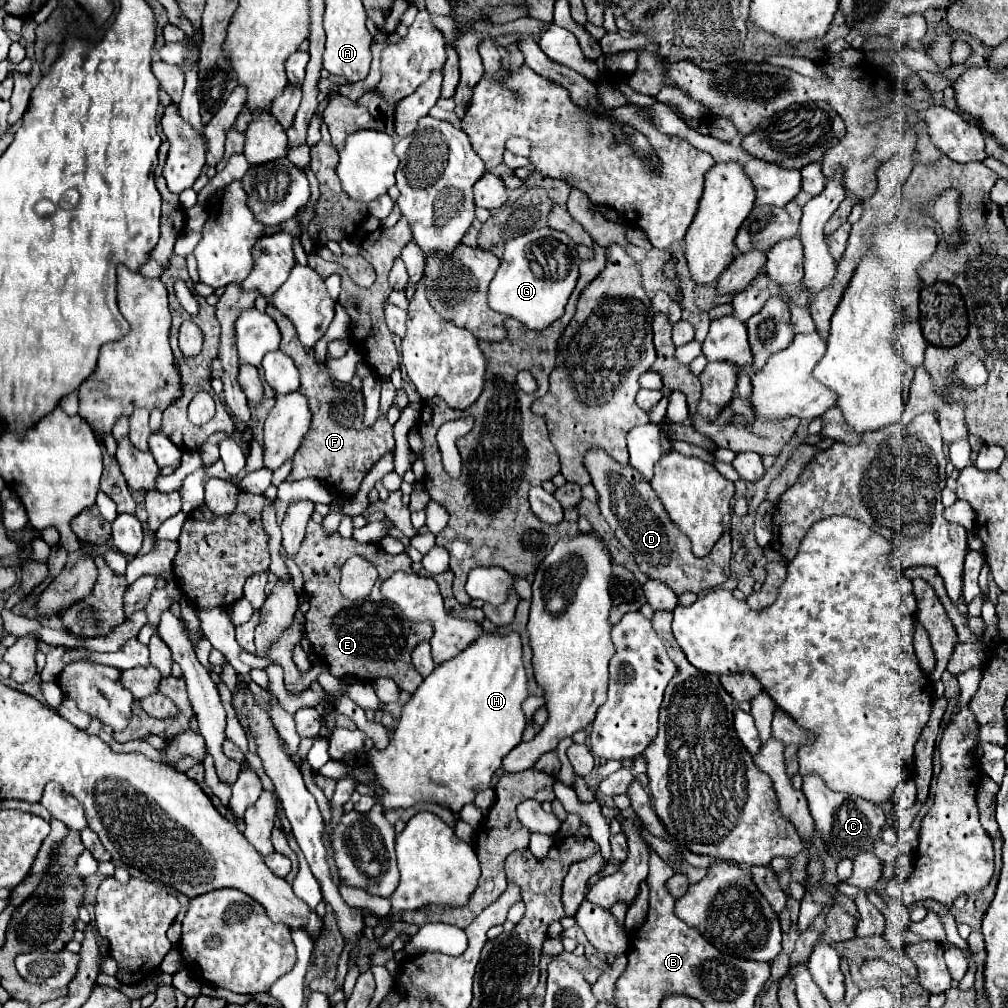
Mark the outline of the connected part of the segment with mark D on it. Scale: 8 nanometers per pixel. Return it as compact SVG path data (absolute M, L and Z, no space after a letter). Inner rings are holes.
M589 449L585 455L585 469L591 475L591 483L599 493L601 515L615 531L615 537L623 547L627 547L639 569L651 579L663 581L673 589L673 593L681 595L685 591L701 593L711 587L719 587L729 579L729 561L731 561L731 539L721 537L713 551L701 559L691 553L691 545L687 537L671 523L661 501L657 499L653 487L645 477L633 469L631 465L621 465L609 457L603 449Z

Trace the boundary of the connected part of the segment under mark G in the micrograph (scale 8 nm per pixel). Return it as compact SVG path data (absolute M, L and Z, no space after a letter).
M541 227L505 243L501 267L489 285L491 309L521 321L525 327L541 331L549 327L561 313L579 279L579 263L575 243L567 233Z

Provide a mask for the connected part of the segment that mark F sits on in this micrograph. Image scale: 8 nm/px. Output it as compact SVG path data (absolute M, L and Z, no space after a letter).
M273 305L267 307L267 315L279 325L279 331L283 335L279 349L295 361L295 365L301 373L299 391L309 397L309 407L313 413L311 427L293 457L291 477L293 479L315 477L315 479L327 483L329 487L333 487L337 493L343 493L343 491L357 493L367 471L385 453L391 453L395 449L393 425L389 425L385 415L379 415L371 427L365 425L363 423L363 417L365 417L363 391L353 389L349 383L337 385L329 373L329 367L325 365L325 361L317 361L315 349L305 349L305 345L301 345L293 323L283 313L277 313L277 309Z

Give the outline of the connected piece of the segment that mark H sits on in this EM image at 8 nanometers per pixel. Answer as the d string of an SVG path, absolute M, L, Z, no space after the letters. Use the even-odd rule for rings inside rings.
M483 633L467 649L463 649L463 653L445 661L441 667L435 667L433 673L423 679L411 701L403 707L401 719L395 727L395 737L389 747L385 751L369 751L369 759L375 771L375 785L369 787L360 783L356 791L361 795L383 795L383 807L387 809L407 809L417 801L433 801L459 813L463 805L473 803L479 791L489 787L489 781L501 765L503 757L519 745L527 721L521 703L527 697L529 687L527 671L523 667L523 649L519 633Z

